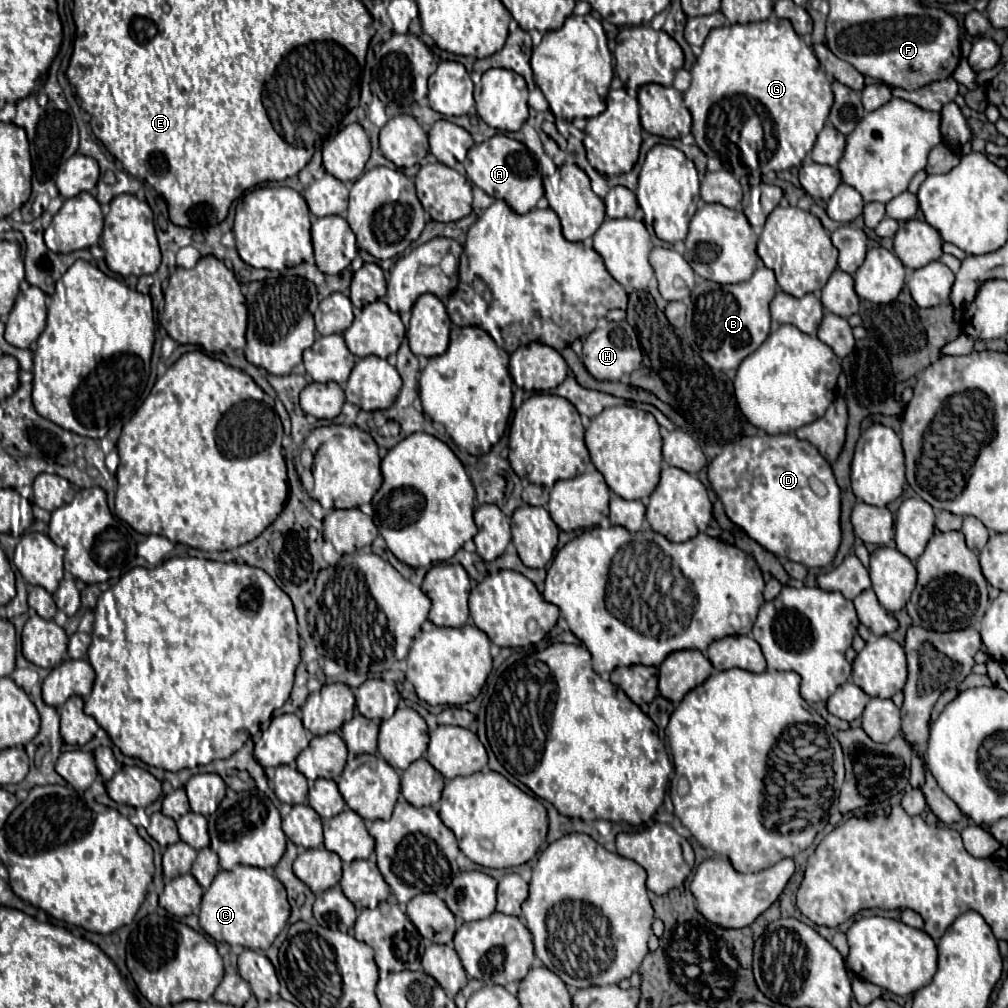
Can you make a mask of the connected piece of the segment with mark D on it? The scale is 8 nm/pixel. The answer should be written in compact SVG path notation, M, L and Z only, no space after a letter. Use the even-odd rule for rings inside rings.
M795 435L743 437L737 443L725 445L723 453L709 463L707 477L713 491L719 495L727 517L735 525L739 525L753 541L757 541L765 551L801 563L805 567L827 567L833 561L841 543L841 529L839 529L841 495L831 465L809 441L799 441ZM809 477L817 477L819 481L825 483L827 487L825 497L817 497L811 491Z

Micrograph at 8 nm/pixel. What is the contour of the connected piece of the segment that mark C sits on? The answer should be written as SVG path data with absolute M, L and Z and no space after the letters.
M235 865L231 871L219 871L217 877L213 879L211 887L205 891L203 901L201 901L199 925L215 941L225 941L231 947L241 945L241 947L253 949L253 951L267 951L271 947L273 939L285 927L287 917L289 917L289 903L287 903L287 893L285 893L285 887L281 885L281 881L265 869Z

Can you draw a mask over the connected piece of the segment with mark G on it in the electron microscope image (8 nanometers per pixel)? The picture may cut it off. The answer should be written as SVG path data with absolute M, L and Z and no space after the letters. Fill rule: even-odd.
M767 19L713 29L691 69L691 87L683 95L683 101L693 117L691 133L699 149L707 157L719 159L723 169L739 177L739 167L745 167L745 173L753 169L739 141L735 141L751 119L759 119L763 129L761 139L757 139L761 145L755 143L755 147L749 147L749 151L761 149L761 159L755 159L759 169L767 173L769 169L785 171L799 167L829 117L833 93L831 81L821 71L813 49L803 43L791 23L785 19ZM767 123L771 125L771 137L765 135Z

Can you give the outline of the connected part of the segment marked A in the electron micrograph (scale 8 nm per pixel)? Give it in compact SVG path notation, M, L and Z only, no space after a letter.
M493 135L489 141L475 145L467 153L465 161L467 177L483 189L487 195L495 199L503 199L513 211L527 213L531 211L537 201L543 197L543 183L541 173L537 171L537 161L531 155L531 151L517 139L511 139L507 135Z

